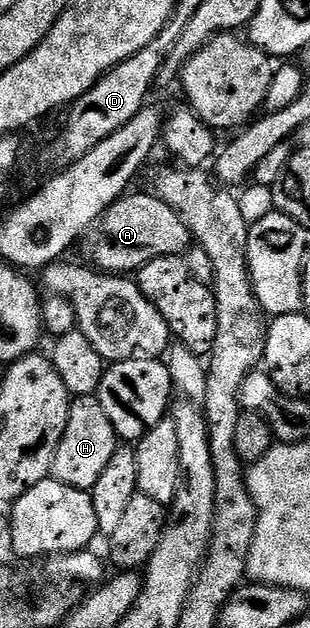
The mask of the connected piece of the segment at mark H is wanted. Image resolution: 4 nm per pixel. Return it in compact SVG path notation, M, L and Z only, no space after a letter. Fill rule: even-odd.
M96 394L73 397L66 420L66 432L62 432L58 452L54 452L51 477L57 478L67 486L91 491L92 486L98 484L98 476L102 476L106 464L110 464L110 456L114 456L117 445L114 424L110 424L110 416L106 416L99 397Z

